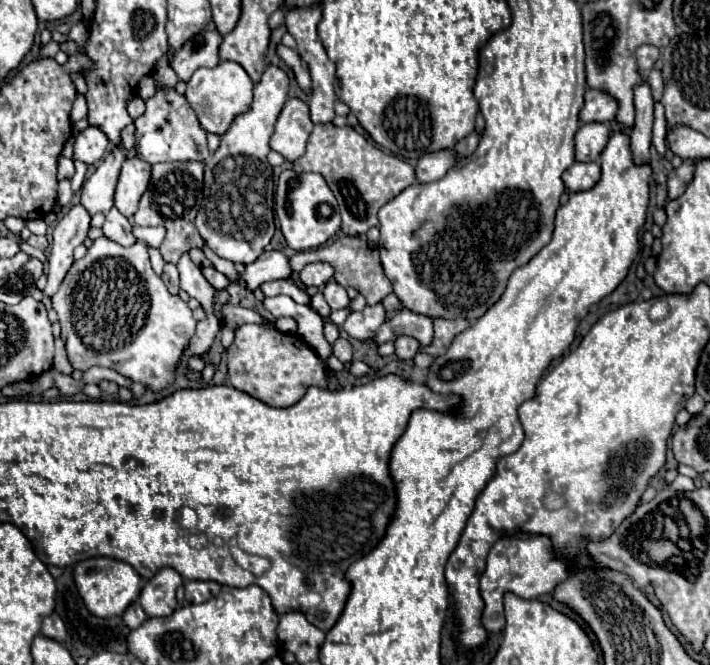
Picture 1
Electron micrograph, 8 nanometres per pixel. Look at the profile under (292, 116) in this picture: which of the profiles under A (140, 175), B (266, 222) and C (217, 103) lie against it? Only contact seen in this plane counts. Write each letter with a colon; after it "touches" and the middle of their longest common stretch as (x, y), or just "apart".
A: apart
B: touches (275, 123)
C: apart

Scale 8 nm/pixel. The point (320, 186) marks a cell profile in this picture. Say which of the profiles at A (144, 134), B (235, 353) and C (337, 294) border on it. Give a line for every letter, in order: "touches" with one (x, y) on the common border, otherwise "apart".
A: apart
B: apart
C: apart

